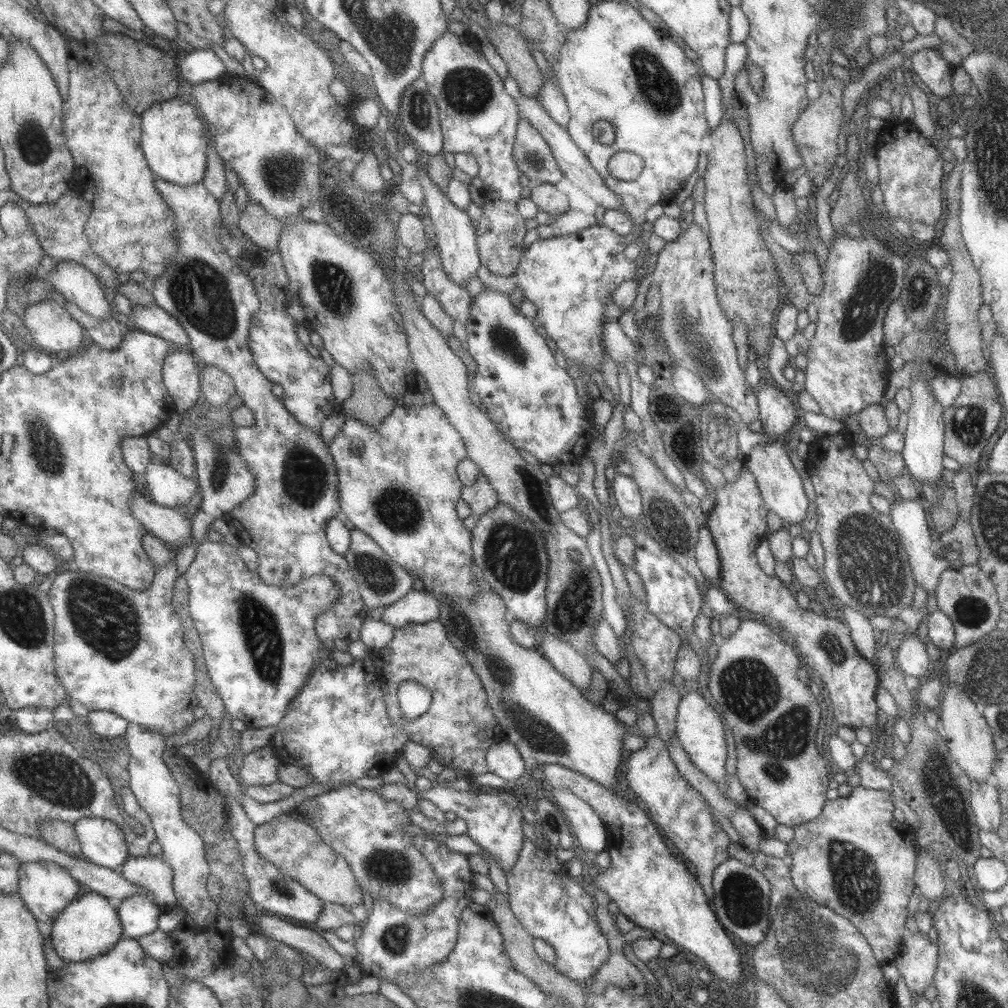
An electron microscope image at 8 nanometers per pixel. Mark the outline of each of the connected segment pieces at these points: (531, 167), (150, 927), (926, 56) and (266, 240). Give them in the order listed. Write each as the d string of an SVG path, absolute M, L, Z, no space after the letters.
M522 118L518 126L517 144L513 157L521 172L530 182L542 179L545 183L559 184L563 171L547 139L529 122Z
M149 896L125 898L118 907L126 934L133 939L153 934L159 928L159 918L166 909L153 902Z
M927 48L911 53L911 67L927 90L940 98L954 94L951 86L953 66L941 58L939 50Z
M248 201L245 210L241 213L239 225L243 232L257 246L268 249L280 249L281 233L285 224L282 220L271 215L261 203Z

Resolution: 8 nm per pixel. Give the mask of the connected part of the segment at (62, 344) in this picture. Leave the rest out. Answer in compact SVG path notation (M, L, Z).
M48 299L25 312L26 327L45 351L62 357L83 346L86 329L61 303Z

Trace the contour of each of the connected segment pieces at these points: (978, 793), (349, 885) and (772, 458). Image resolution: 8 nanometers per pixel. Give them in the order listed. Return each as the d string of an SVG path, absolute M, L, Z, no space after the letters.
M992 781L972 782L968 802L979 831L996 832L999 828L1001 810L998 796Z
M284 813L275 821L261 826L257 825L255 842L257 850L263 857L277 865L284 874L307 887L312 894L323 898L326 903L342 904L349 909L351 906L363 904L364 888L357 881L348 859L325 842L320 831L313 825L299 822Z
M767 443L756 444L742 459L742 466L755 476L757 488L766 508L794 528L808 516L809 501L803 491L801 478L787 454L788 448L784 444L771 446Z

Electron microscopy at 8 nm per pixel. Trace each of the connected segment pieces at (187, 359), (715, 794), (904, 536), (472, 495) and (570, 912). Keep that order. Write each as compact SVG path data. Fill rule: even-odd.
M192 352L169 354L164 362L164 382L174 399L178 413L197 409L202 397L202 372Z
M673 734L672 738L665 743L671 761L675 763L676 770L683 776L683 779L704 798L705 802L713 809L717 810L725 817L731 817L735 812L736 804L727 799L703 772L695 768L690 762L688 755L682 750L682 747Z
M897 498L893 503L891 503L891 512L889 515L893 528L895 528L898 537L900 538L902 549L906 554L905 558L910 565L914 585L919 584L922 586L927 594L935 592L939 577L943 570L946 569L949 561L936 558L933 556L933 552L931 552L930 529L927 525L925 512L920 506L920 501L918 499L905 500Z
M481 474L474 485L465 485L461 492L461 498L469 503L473 509L473 515L477 518L481 518L489 510L493 510L500 504L499 493L491 485L489 477L485 474Z
M529 839L525 840L519 861L515 863L513 873L507 877L507 882L510 906L516 917L520 919L521 924L535 938L546 940L555 947L557 958L559 958L556 967L564 975L568 975L569 978L587 985L595 977L597 968L610 955L605 936L599 932L597 922L595 922L595 908L593 908L593 900L589 896L590 888L579 878L571 878L565 868L565 863L557 859L557 855L553 850L542 851L535 842L531 842Z

